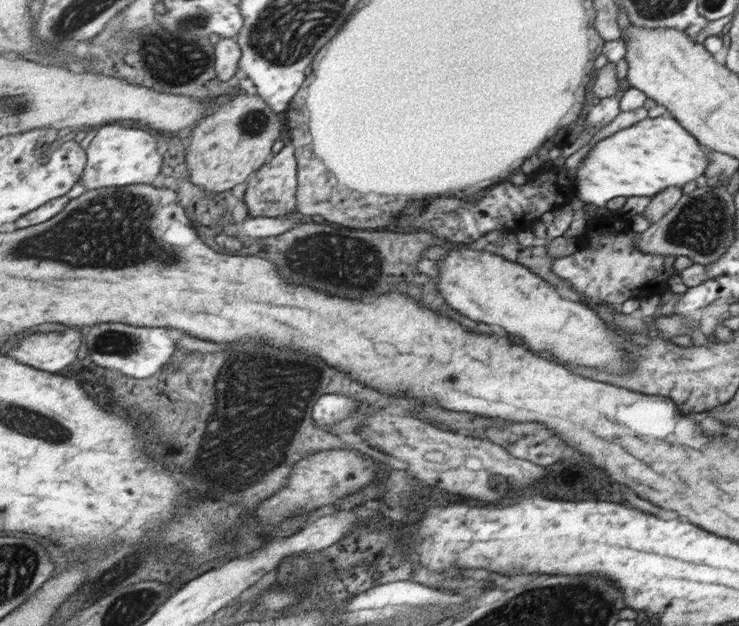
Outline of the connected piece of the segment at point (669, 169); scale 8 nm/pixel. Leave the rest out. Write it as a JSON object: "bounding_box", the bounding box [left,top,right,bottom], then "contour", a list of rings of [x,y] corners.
{"bounding_box":[571,114,707,210],"contour":[[[669,114],[655,118],[645,117],[593,145],[593,148],[587,152],[587,158],[580,162],[578,168],[575,169],[575,177],[571,177],[573,186],[575,186],[573,194],[584,203],[594,204],[603,210],[605,202],[611,200],[611,198],[617,198],[617,196],[652,197],[660,194],[663,188],[670,186],[681,188],[683,184],[693,182],[699,176],[699,172],[703,172],[707,168],[707,156],[695,140],[696,138],[689,136],[675,122],[675,118],[669,116]]]}

